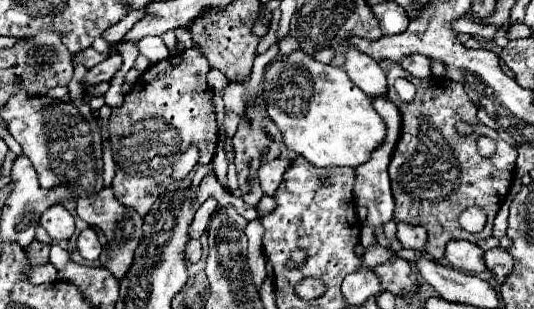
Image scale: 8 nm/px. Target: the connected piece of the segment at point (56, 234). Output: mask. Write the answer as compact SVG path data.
M54 204L42 214L40 216L40 226L54 240L68 240L74 234L74 218L62 204Z

